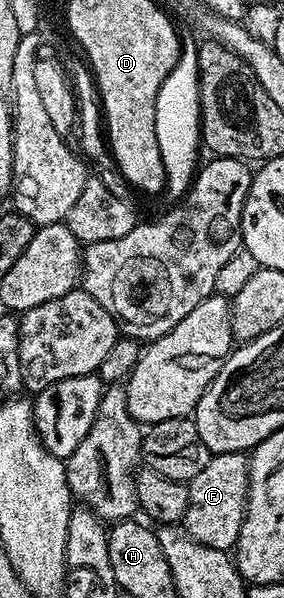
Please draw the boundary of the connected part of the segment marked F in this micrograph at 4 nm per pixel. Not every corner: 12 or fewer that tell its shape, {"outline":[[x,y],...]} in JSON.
{"outline":[[213,455],[190,479],[184,531],[211,549],[237,546],[248,458]]}

